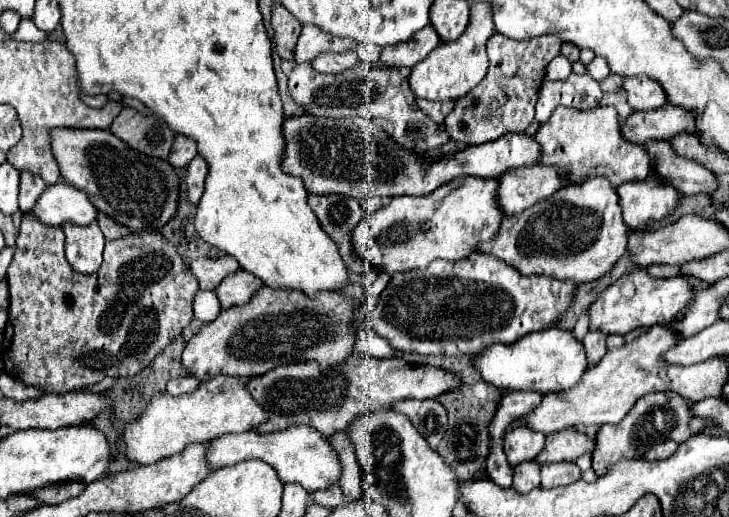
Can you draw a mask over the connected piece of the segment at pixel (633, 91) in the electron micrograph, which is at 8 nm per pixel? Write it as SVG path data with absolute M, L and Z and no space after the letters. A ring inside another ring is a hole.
M645 75L625 77L621 87L627 93L627 101L635 111L651 111L665 105L665 91L661 85Z

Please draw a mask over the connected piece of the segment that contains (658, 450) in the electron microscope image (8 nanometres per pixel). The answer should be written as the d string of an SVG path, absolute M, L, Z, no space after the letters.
M667 439L667 441L663 441L663 443L655 445L655 447L651 447L649 453L645 455L645 459L665 459L665 457L673 455L673 451L677 451L677 447L679 447L679 445L677 445L675 441Z

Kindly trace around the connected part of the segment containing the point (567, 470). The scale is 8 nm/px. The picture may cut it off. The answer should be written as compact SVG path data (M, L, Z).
M549 463L541 467L541 487L545 489L569 485L577 479L581 479L581 471L575 463Z

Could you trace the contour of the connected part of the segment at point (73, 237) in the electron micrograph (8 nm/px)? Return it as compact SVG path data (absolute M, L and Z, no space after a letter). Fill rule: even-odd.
M93 221L85 227L75 223L61 225L65 231L65 255L71 267L79 273L95 273L101 267L105 237L101 235L99 223Z

